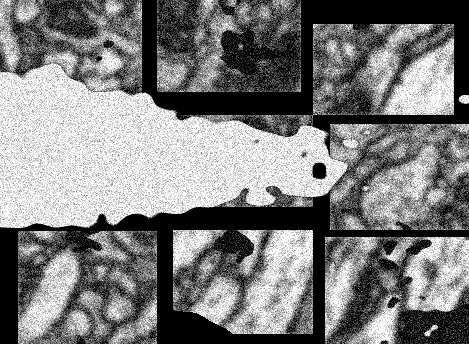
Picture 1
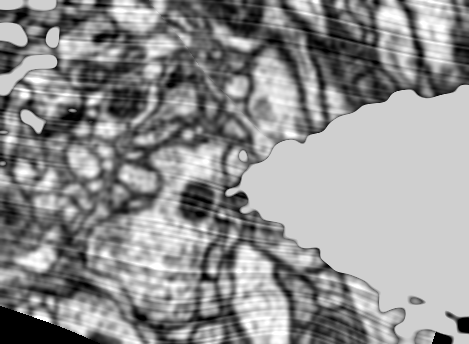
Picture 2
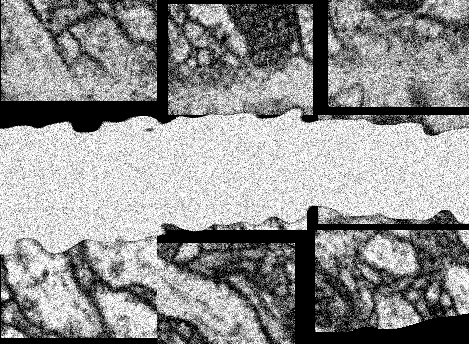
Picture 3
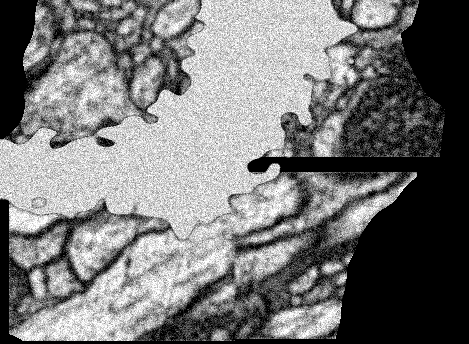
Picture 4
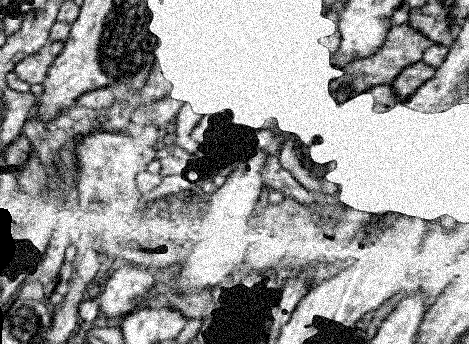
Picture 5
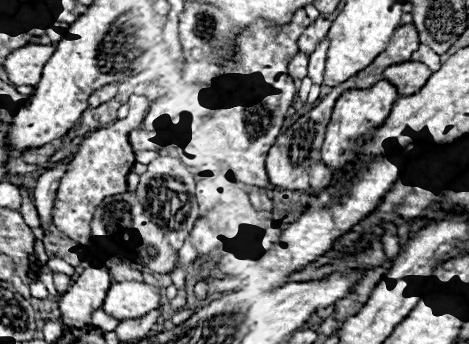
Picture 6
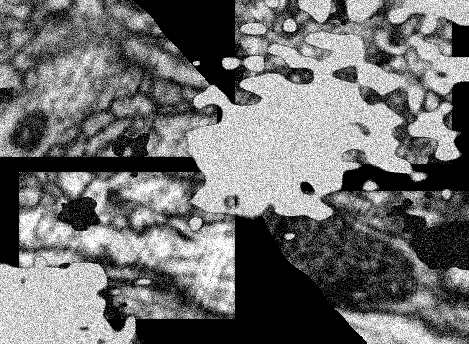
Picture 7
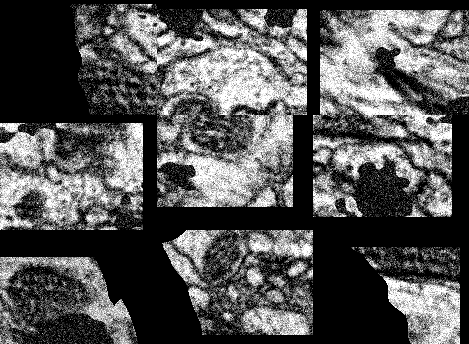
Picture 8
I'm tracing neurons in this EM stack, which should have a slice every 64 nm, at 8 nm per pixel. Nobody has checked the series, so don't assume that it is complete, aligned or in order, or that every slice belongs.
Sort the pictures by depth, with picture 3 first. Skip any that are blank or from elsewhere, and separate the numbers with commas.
3, 5, 1, 8, 6, 7, 2, 4

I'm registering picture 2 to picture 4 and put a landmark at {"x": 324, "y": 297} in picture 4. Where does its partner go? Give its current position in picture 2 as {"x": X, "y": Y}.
{"x": 368, "y": 9}

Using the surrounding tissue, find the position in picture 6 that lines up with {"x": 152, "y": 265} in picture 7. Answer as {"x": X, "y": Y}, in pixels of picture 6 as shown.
{"x": 373, "y": 169}

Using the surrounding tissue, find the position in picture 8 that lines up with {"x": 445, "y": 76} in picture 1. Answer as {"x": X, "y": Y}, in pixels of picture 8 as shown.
{"x": 368, "y": 90}

